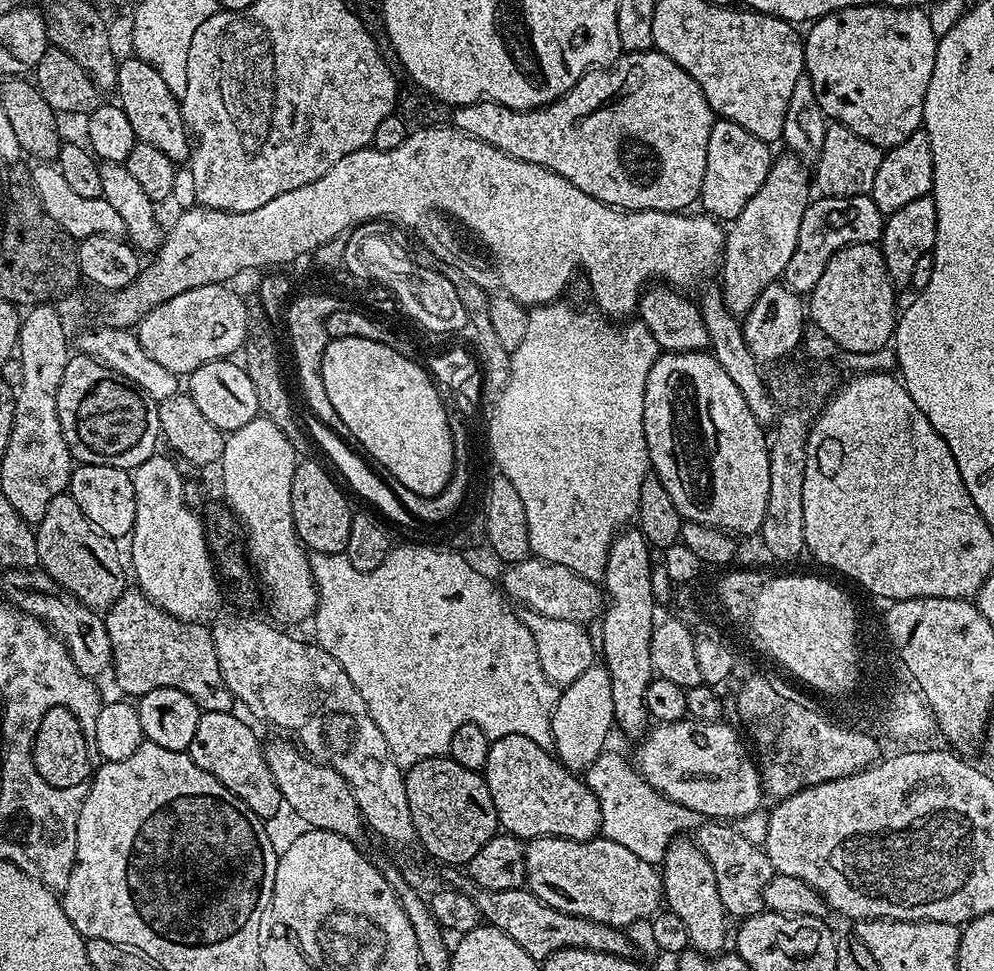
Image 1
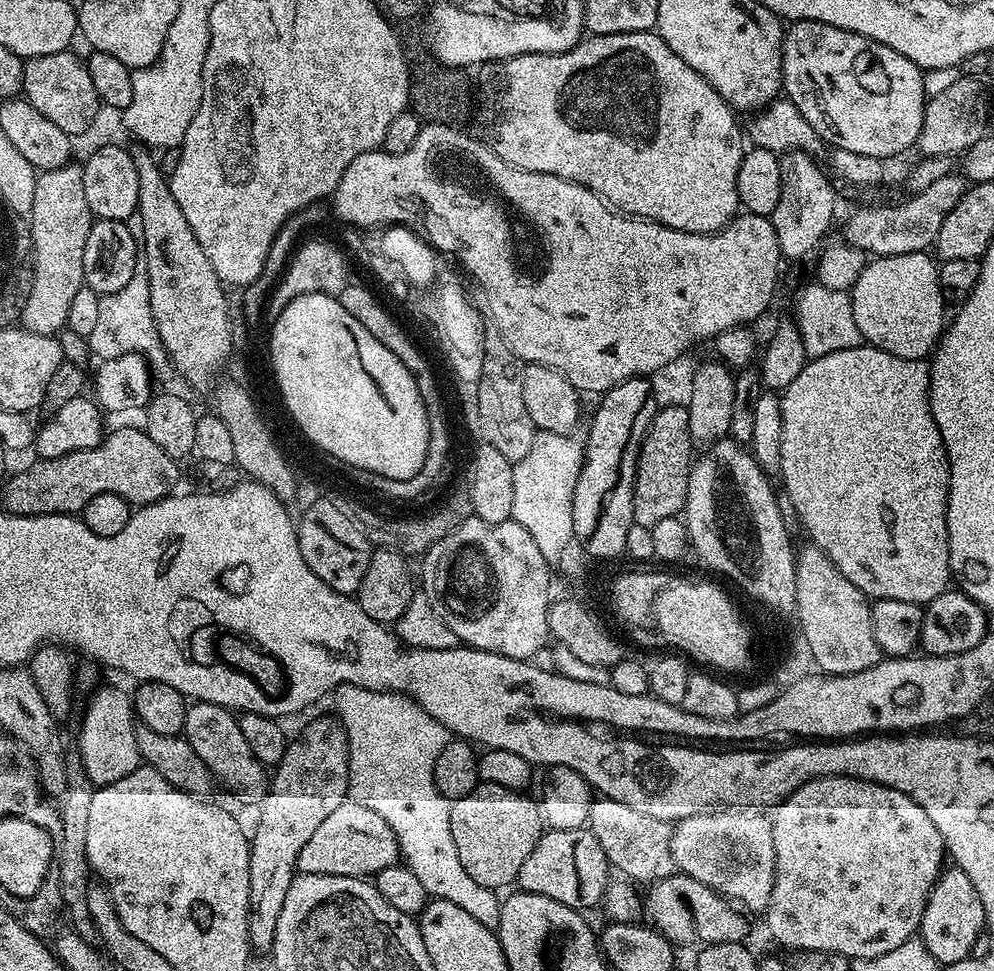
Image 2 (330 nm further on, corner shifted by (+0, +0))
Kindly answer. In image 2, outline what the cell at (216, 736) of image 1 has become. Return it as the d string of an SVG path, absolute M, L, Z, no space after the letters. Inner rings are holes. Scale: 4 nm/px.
M189 703L182 736L190 742L190 746L194 746L194 754L198 754L202 762L206 762L219 783L221 780L226 787L233 788L236 792L259 793L265 787L265 765L260 764L258 758L254 758L250 742L242 738L239 719L229 709L219 708L216 704Z

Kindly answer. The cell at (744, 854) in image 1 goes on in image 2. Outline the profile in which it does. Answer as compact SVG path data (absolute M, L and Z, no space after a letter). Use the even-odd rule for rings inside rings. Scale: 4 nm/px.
M596 798L590 806L586 827L594 834L594 838L598 838L602 854L606 854L609 865L615 871L617 868L620 871L617 873L623 874L629 881L651 886L657 880L677 875L678 869L672 853L673 825L669 821L638 814L638 810L630 810L630 806L622 802Z

